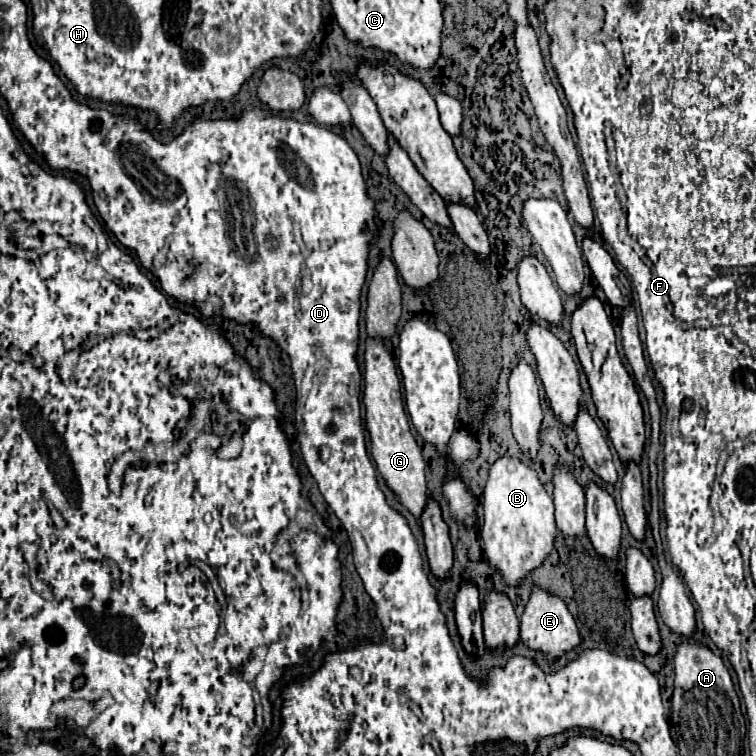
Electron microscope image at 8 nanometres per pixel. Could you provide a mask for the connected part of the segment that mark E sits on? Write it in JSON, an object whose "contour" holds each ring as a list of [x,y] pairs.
{"contour":[[[532,586],[532,594],[530,594],[530,600],[522,612],[522,618],[520,618],[520,638],[530,646],[530,648],[536,648],[536,650],[542,650],[546,652],[546,656],[550,660],[562,656],[564,652],[568,652],[570,648],[578,646],[580,644],[580,634],[578,634],[578,628],[576,628],[576,622],[566,606],[566,602],[548,592],[548,590],[542,590],[540,586]]]}

